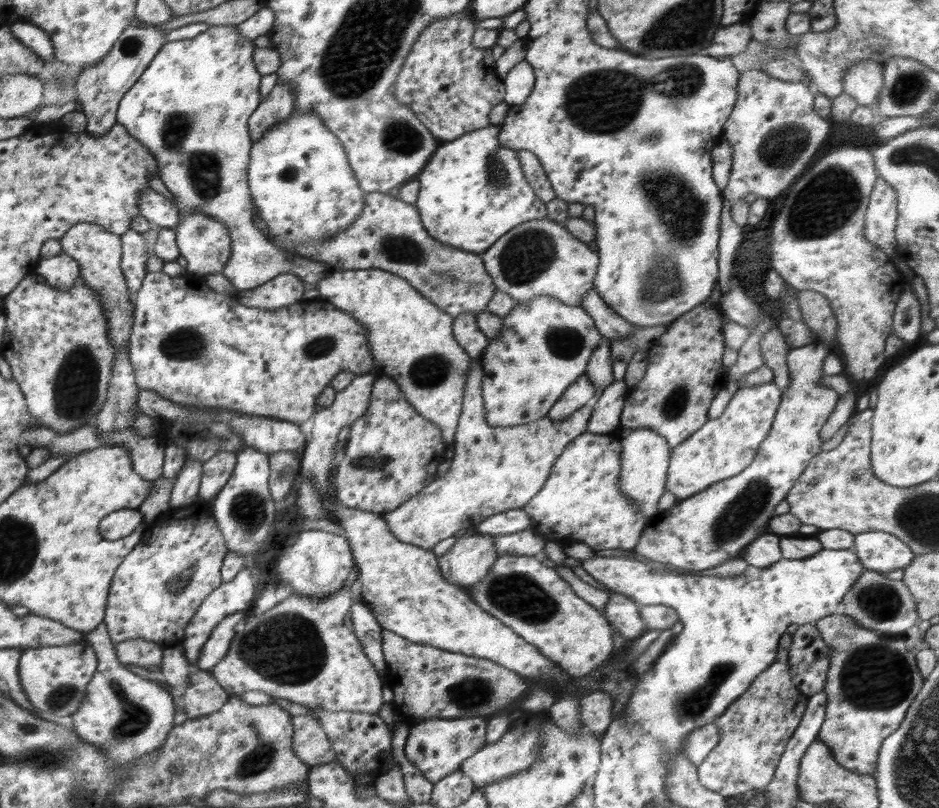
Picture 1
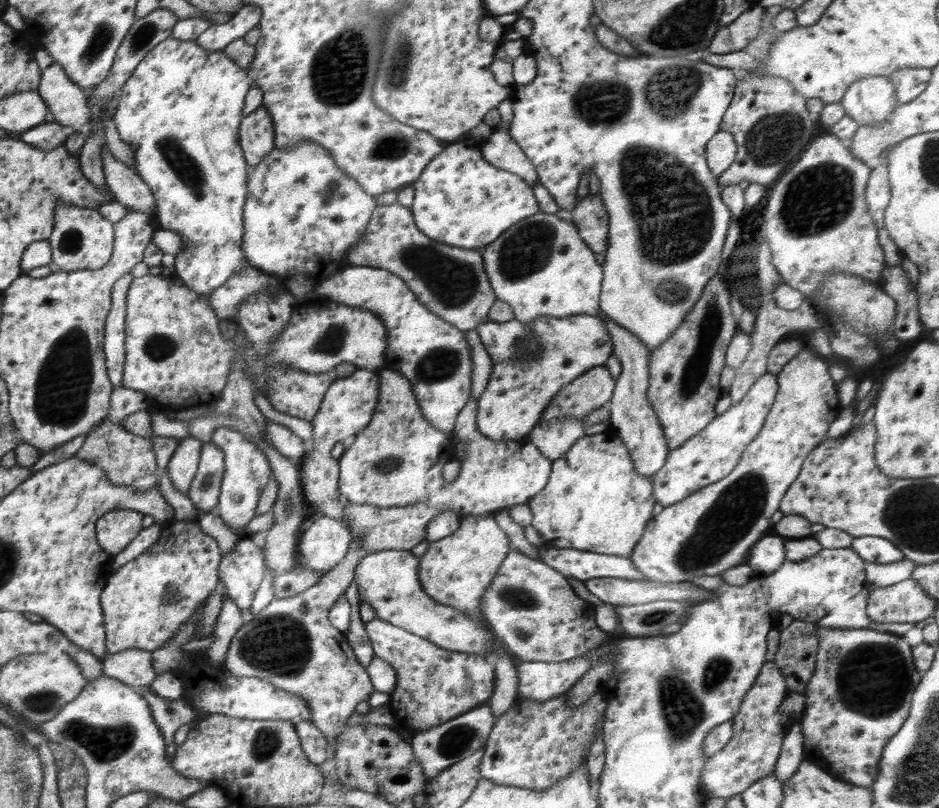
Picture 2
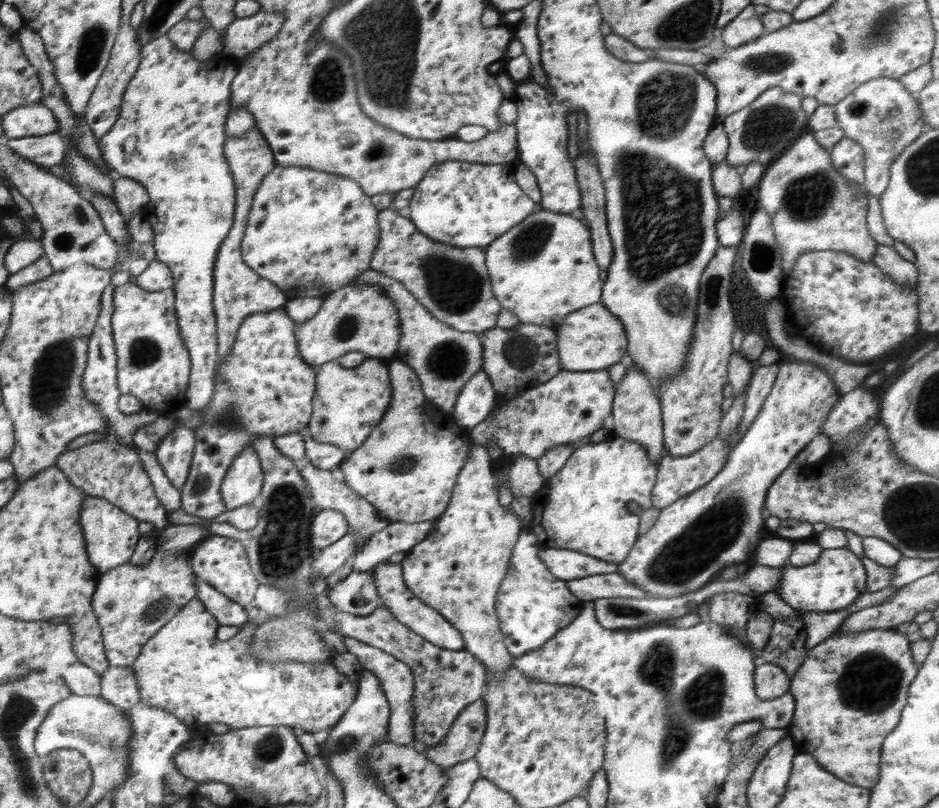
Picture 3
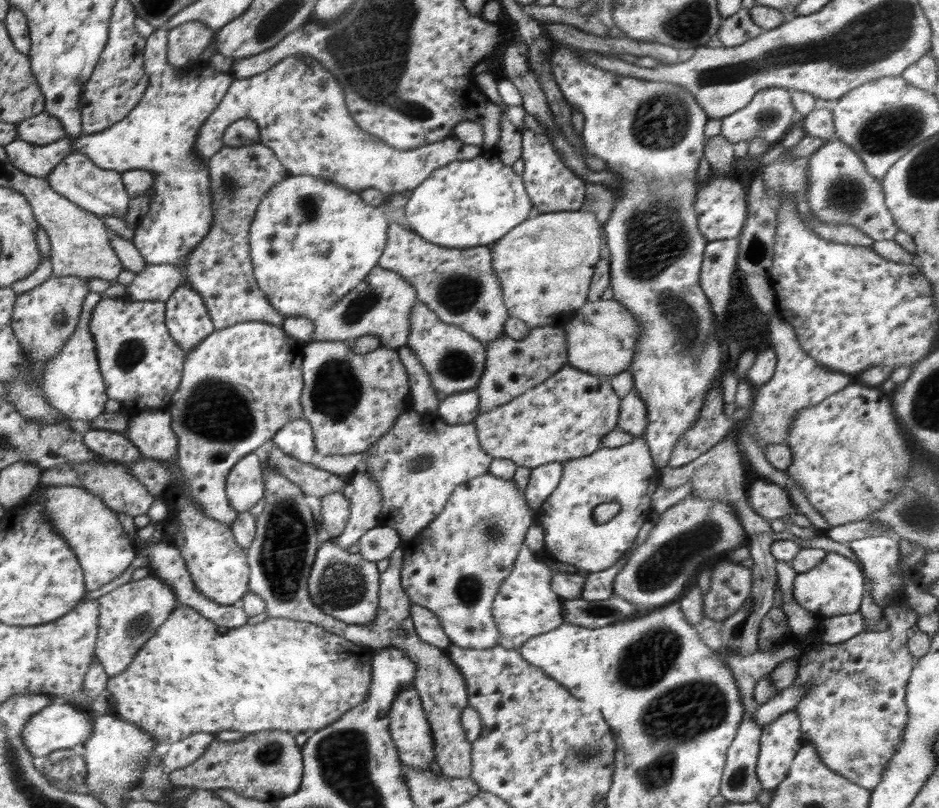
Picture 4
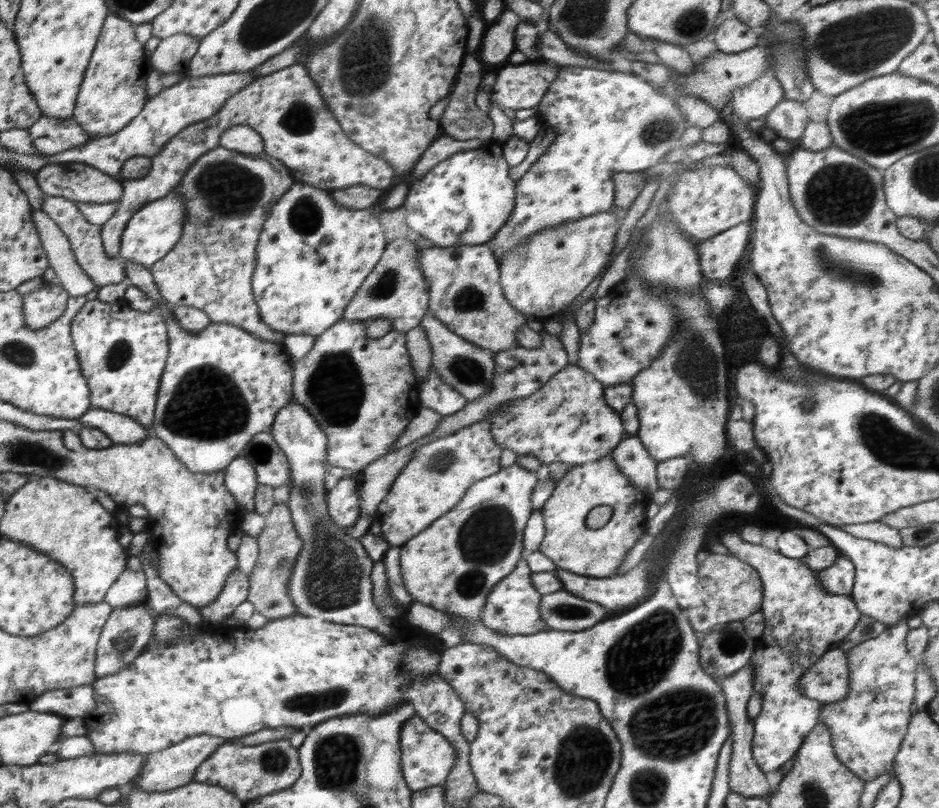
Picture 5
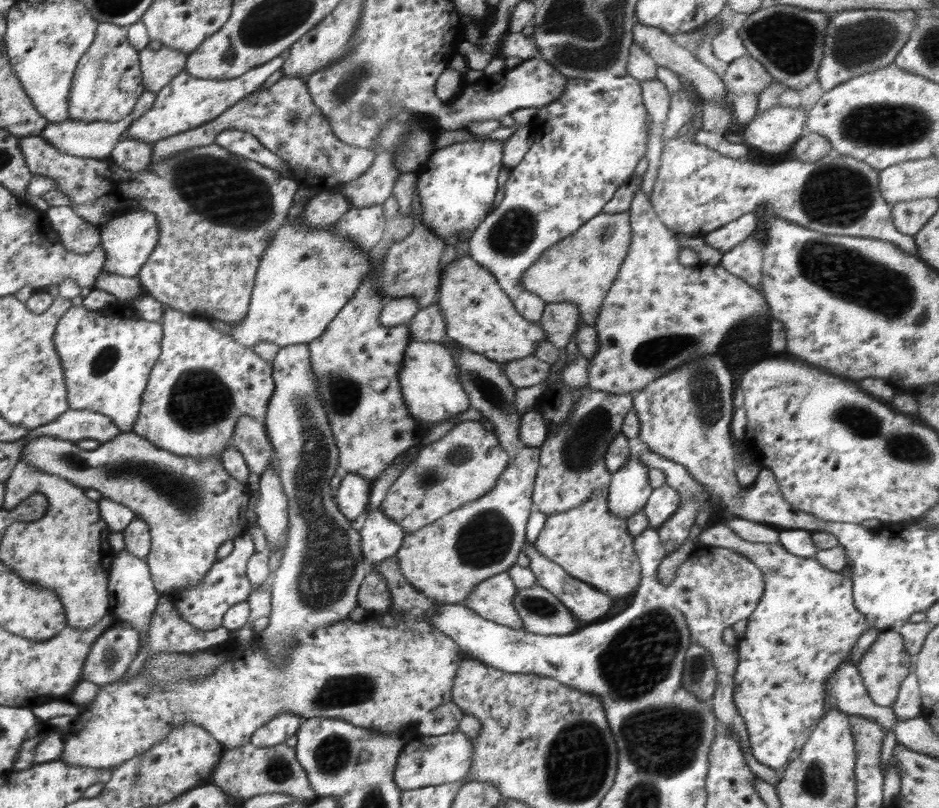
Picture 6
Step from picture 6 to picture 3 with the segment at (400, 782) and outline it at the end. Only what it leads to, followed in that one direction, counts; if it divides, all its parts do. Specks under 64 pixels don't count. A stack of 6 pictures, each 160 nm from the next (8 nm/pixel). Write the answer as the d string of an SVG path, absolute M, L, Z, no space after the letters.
M344 636L343 639L348 652L352 652L358 658L362 668L366 671L372 671L380 679L380 688L382 688L391 708L387 726L387 738L402 746L413 746L416 738L413 729L412 693L414 693L414 679L412 671L404 662L383 650L364 644L364 642L360 642L355 638Z

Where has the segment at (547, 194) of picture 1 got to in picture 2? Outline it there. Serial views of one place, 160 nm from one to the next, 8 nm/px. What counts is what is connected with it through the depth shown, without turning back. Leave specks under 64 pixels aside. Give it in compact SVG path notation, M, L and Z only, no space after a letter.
M505 99L498 107L500 122L494 127L492 135L480 141L480 151L483 159L494 166L509 170L520 176L531 188L539 183L535 166L518 147L518 144L508 136L509 122L512 120L512 102Z

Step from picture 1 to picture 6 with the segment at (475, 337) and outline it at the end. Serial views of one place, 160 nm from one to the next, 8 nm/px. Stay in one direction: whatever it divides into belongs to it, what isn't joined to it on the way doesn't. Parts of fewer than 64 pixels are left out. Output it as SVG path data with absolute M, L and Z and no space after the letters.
M410 338L399 372L399 385L404 404L420 433L471 407L468 393L463 389L452 352L441 341L428 342Z

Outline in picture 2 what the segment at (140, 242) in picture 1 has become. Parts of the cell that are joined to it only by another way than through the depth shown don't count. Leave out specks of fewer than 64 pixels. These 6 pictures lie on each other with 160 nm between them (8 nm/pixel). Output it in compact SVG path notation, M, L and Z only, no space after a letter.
M131 272L120 277L112 287L110 312L104 325L102 351L106 359L106 374L113 390L121 385L123 369L126 366L126 293L133 276Z

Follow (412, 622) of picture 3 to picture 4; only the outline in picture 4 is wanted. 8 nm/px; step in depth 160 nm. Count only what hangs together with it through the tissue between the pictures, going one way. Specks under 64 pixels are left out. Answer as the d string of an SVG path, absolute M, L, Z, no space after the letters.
M412 603L410 618L422 642L445 649L451 642L440 625L440 620L427 608Z

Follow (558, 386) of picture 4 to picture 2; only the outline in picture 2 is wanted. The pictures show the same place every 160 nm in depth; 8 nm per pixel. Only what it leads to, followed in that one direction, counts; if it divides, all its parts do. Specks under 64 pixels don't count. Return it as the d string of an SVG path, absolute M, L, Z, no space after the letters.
M604 364L583 372L576 380L558 390L536 425L569 416L584 420L595 408L607 406L615 383L615 378Z

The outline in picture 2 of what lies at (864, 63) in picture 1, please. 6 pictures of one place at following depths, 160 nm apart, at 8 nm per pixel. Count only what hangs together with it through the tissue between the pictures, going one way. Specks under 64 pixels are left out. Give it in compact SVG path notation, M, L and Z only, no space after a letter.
M866 76L852 83L840 104L860 127L884 122L897 108L894 86L885 76Z

